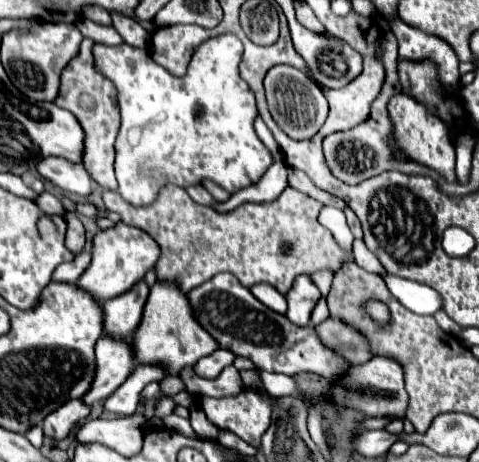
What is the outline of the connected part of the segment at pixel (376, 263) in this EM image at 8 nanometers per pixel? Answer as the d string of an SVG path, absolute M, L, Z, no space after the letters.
M357 239L357 241L353 243L353 259L359 263L361 269L365 269L365 271L369 271L369 273L387 275L387 271L383 269L381 261L375 257L375 253L371 253L371 251L367 249L367 245L365 245L361 239Z

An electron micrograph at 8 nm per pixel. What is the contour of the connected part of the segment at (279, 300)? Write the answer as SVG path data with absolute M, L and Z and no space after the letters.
M259 283L259 285L251 287L251 293L253 293L263 305L267 305L267 307L273 309L273 311L277 311L277 313L285 313L285 311L287 311L287 301L285 301L285 297L283 297L277 289L273 289L271 285Z

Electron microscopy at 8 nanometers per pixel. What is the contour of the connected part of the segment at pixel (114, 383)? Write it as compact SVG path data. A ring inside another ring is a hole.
M107 335L99 337L95 345L95 381L83 395L87 407L107 399L131 373L135 365L129 341L117 341Z

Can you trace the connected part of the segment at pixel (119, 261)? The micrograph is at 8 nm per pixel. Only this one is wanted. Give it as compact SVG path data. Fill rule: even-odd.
M117 221L113 227L95 235L91 255L91 265L85 269L85 273L75 285L87 291L99 303L127 293L139 279L143 279L145 273L159 261L159 245L155 243L155 239L151 239L149 233L143 233L123 221Z

